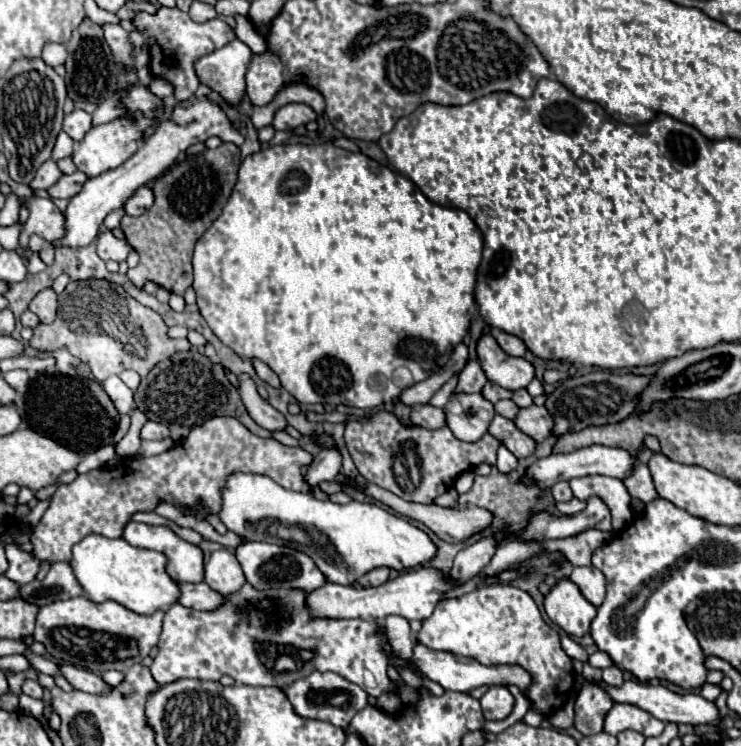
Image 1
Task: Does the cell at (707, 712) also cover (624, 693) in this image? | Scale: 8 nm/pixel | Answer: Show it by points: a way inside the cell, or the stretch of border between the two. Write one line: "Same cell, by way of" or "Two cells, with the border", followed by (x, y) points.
Same cell, by way of (692, 708)

